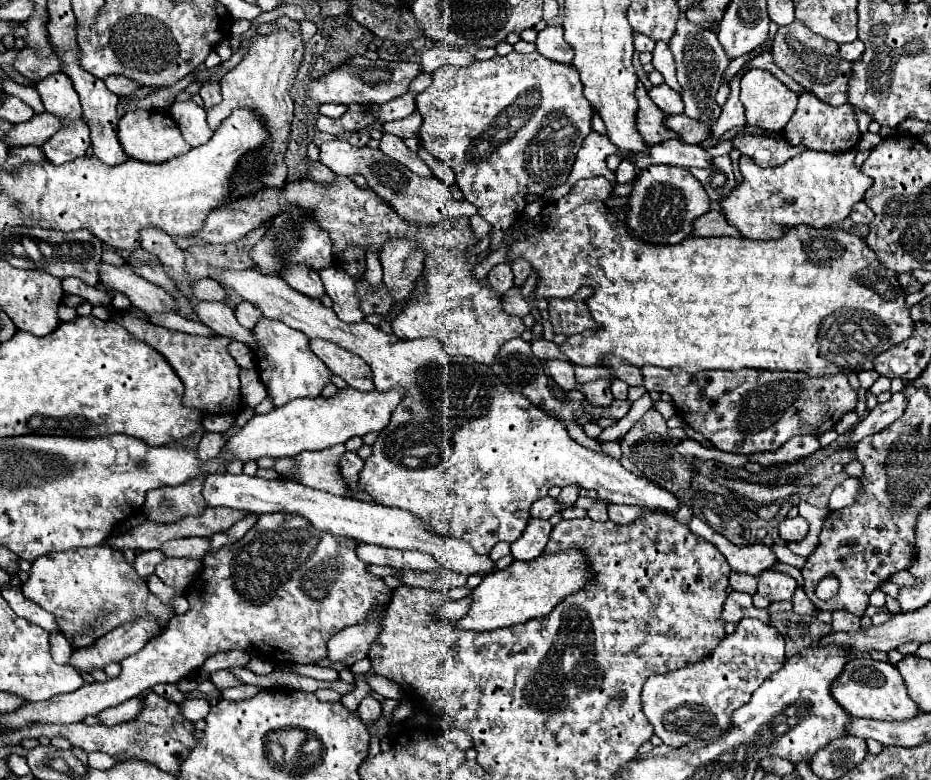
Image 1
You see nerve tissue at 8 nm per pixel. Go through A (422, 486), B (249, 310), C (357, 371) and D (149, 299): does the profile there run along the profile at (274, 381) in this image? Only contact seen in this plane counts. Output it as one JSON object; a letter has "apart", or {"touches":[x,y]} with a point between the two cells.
{"A":{"touches":[288,325]},"B":{"touches":[256,323]},"C":{"touches":[319,358]},"D":"apart"}

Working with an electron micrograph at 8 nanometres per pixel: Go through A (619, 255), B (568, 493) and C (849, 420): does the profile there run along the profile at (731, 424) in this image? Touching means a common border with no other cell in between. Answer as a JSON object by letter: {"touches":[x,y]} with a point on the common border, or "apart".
{"A":{"touches":[766,369]},"B":"apart","C":{"touches":[842,416]}}

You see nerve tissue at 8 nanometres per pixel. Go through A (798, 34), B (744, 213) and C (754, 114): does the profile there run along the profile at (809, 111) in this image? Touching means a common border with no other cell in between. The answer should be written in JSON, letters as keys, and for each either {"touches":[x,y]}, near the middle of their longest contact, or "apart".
{"A":{"touches":[821,99]},"B":{"touches":[829,151]},"C":{"touches":[792,114]}}

